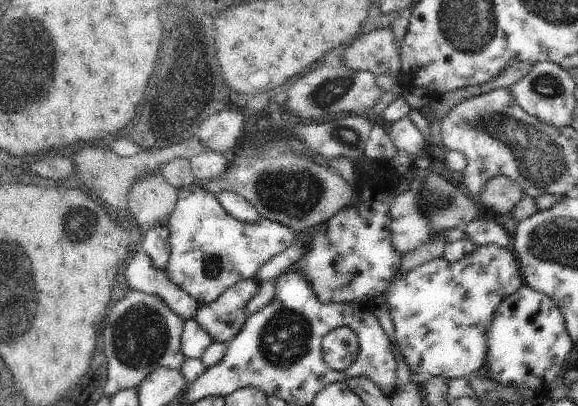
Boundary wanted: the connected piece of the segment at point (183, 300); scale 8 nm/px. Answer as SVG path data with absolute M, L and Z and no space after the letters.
M143 251L131 253L125 267L125 281L127 281L127 287L131 289L157 295L169 305L171 311L181 315L185 321L195 319L199 311L199 305L187 293L181 293L177 287L167 283L165 271L155 271L155 267L151 265L149 257Z

